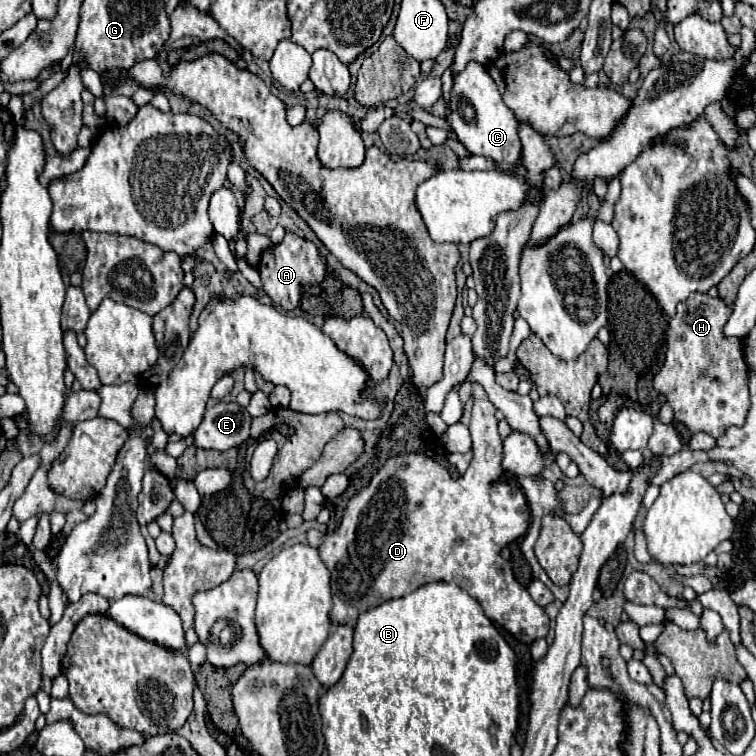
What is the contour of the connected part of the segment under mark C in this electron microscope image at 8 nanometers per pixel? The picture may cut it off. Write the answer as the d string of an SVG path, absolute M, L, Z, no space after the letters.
M467 65L459 77L455 77L451 89L451 129L457 139L465 145L471 155L483 155L491 159L499 171L517 173L517 165L521 163L521 139L519 139L519 123L515 113L503 103L501 93L493 79L487 75L483 65Z

